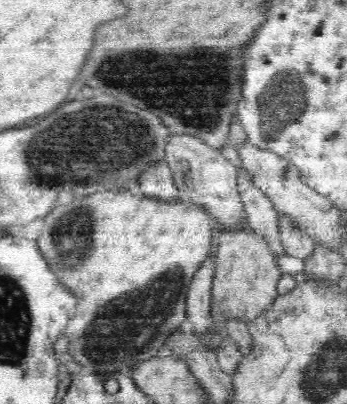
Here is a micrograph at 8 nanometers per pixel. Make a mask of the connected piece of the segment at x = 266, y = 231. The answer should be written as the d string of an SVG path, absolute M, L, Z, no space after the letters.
M238 169L238 189L248 213L248 230L258 235L267 245L269 252L283 255L281 246L280 217L272 207L272 203L264 194L252 185L246 170Z

